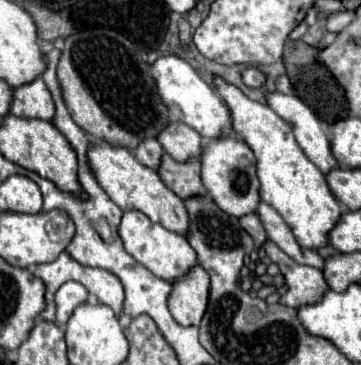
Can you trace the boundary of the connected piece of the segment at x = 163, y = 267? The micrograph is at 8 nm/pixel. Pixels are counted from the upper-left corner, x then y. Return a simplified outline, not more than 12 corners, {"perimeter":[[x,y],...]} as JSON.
{"perimeter":[[137,209],[123,211],[125,251],[173,281],[197,265],[189,241]]}

